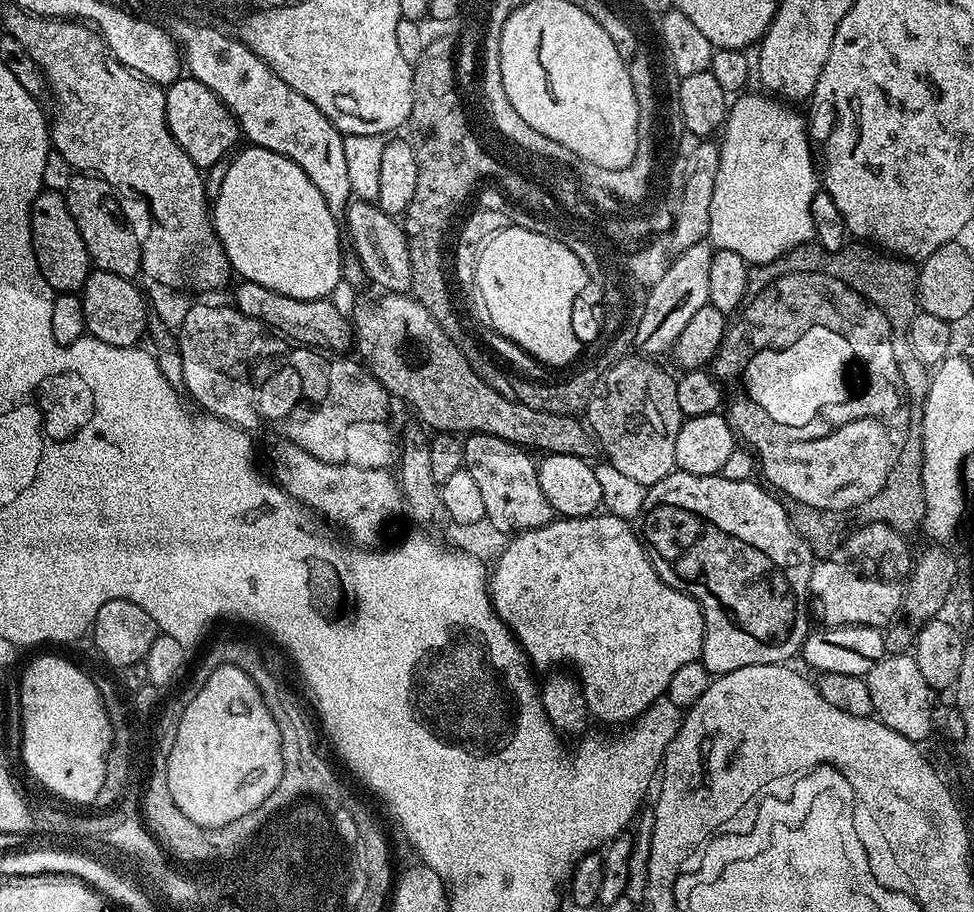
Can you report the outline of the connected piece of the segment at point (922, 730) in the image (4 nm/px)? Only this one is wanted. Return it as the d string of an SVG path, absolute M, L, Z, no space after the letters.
M891 653L873 666L865 676L875 717L881 724L915 744L922 743L932 728L933 690L919 672L916 659L909 653Z

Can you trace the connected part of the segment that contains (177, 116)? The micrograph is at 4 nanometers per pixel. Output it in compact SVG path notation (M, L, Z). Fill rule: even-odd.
M181 78L167 85L164 97L166 122L170 134L178 142L178 146L182 146L182 150L186 150L189 158L202 170L207 170L225 159L237 147L236 139L239 141L242 136L240 126L232 111L216 97L214 90L202 86L202 82L197 80Z

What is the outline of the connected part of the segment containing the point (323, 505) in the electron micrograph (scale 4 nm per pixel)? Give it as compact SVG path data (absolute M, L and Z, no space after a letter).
M289 443L287 447L281 450L280 461L276 464L276 473L274 473L276 483L285 492L289 492L295 500L300 501L305 508L327 521L329 525L341 524L348 531L346 533L347 539L353 545L379 545L381 543L381 541L379 542L380 531L387 526L388 520L394 519L399 512L402 512L402 489L399 479L393 473L391 476L387 467L362 469L356 465L328 464L312 457L311 454L304 452L294 443Z

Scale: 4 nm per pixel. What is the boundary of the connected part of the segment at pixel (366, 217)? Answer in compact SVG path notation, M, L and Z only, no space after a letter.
M353 199L343 214L342 224L347 239L348 236L352 239L351 251L362 266L365 277L369 281L373 280L384 292L407 293L412 287L409 248L404 248L396 218L386 214L373 201Z

